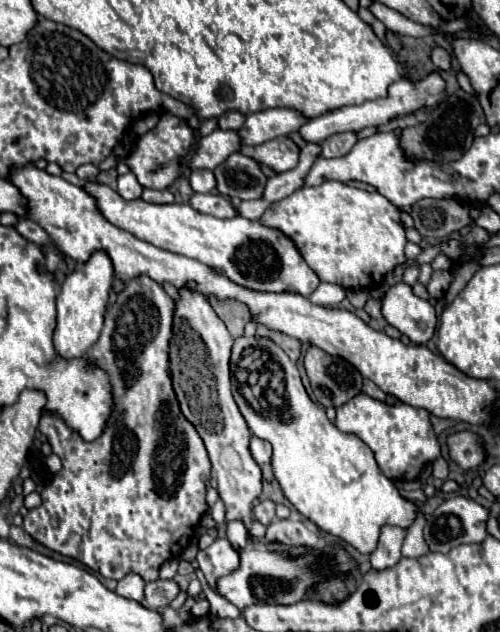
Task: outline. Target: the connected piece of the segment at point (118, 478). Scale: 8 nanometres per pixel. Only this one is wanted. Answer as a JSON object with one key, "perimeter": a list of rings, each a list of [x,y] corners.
{"perimeter":[[[138,276],[130,282],[126,282],[126,288],[118,294],[118,300],[112,306],[108,306],[100,338],[90,350],[90,358],[100,368],[104,368],[108,372],[110,382],[112,382],[112,394],[114,394],[114,410],[112,410],[112,416],[110,416],[102,436],[94,442],[84,442],[76,432],[72,432],[60,418],[56,418],[52,414],[44,414],[40,418],[40,424],[38,424],[38,430],[42,434],[46,434],[46,438],[52,446],[52,452],[62,460],[62,470],[56,472],[52,482],[42,490],[42,506],[28,510],[28,514],[24,516],[24,530],[36,542],[46,546],[48,550],[54,550],[54,552],[60,552],[62,556],[74,558],[74,560],[82,562],[84,566],[88,566],[90,570],[102,574],[104,578],[120,580],[126,574],[134,572],[134,574],[142,576],[146,582],[158,580],[158,568],[162,566],[162,562],[182,554],[182,550],[188,546],[188,542],[194,534],[196,524],[208,512],[208,506],[206,506],[204,498],[206,498],[206,482],[210,480],[210,460],[208,460],[202,438],[198,436],[194,426],[182,416],[182,412],[178,408],[178,400],[176,400],[176,394],[172,390],[172,380],[170,380],[170,372],[168,372],[168,344],[170,344],[170,336],[172,336],[172,312],[174,312],[174,300],[164,292],[164,288],[158,282],[150,280],[148,276]]]}

